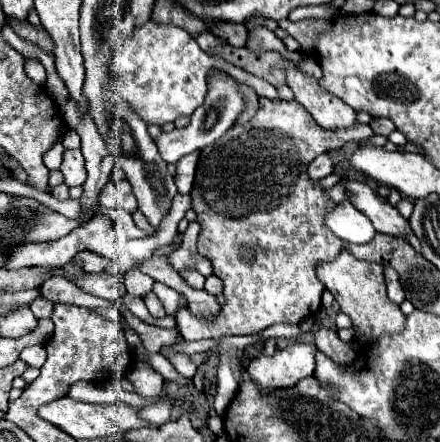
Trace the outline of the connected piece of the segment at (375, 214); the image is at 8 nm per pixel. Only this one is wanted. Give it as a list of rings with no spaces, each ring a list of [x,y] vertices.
[[[341,179],[341,183],[347,187],[349,193],[349,201],[361,211],[365,213],[373,227],[379,233],[391,235],[391,237],[399,237],[399,239],[407,239],[407,235],[411,233],[409,221],[403,219],[395,207],[391,207],[385,199],[381,199],[367,183],[363,181],[351,181],[351,179]]]

